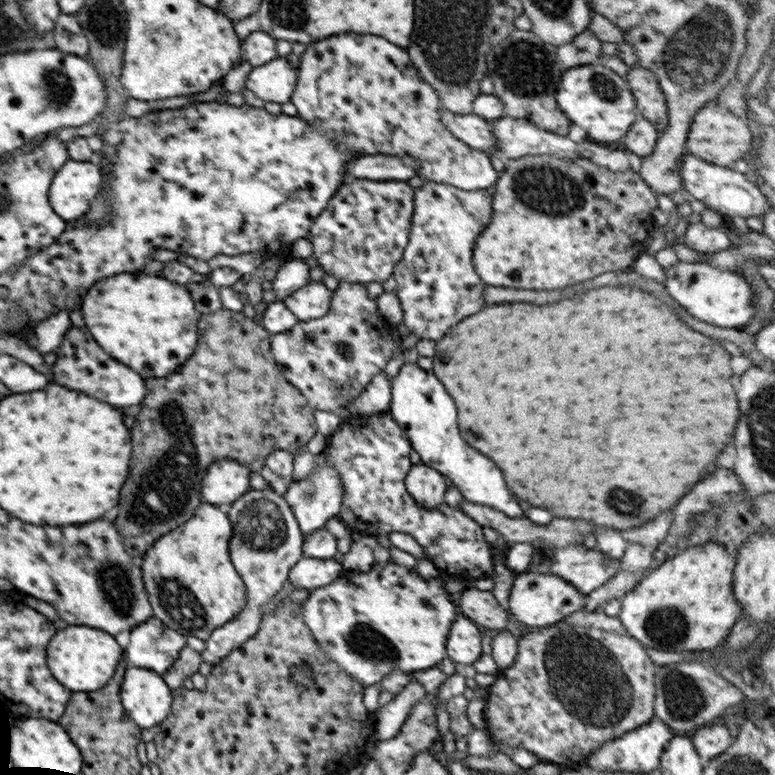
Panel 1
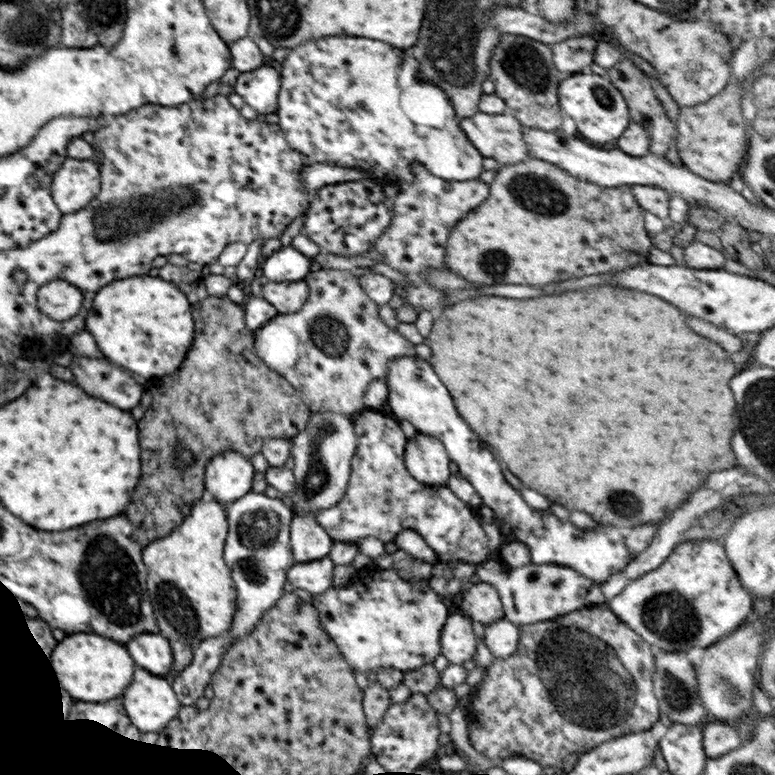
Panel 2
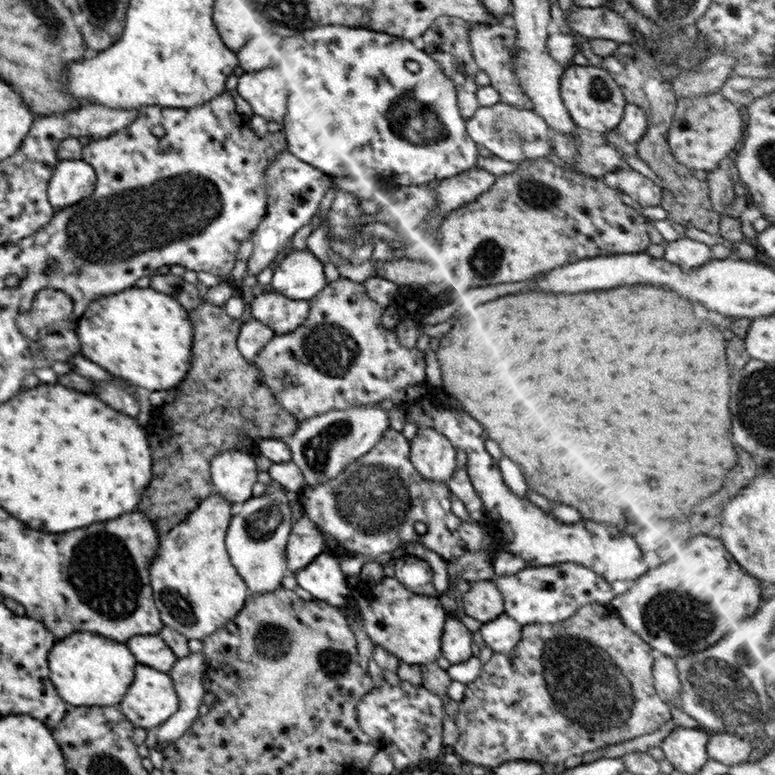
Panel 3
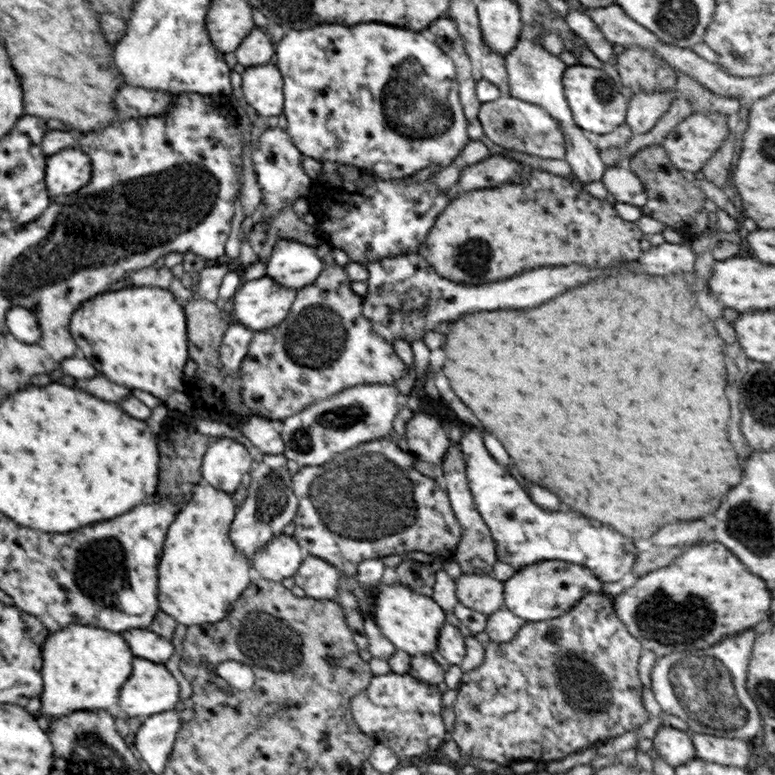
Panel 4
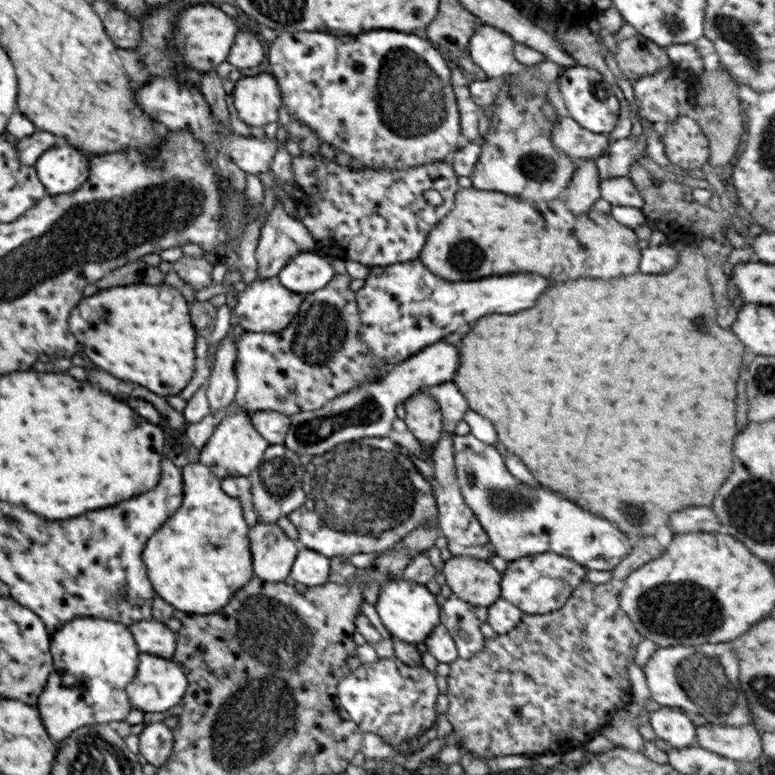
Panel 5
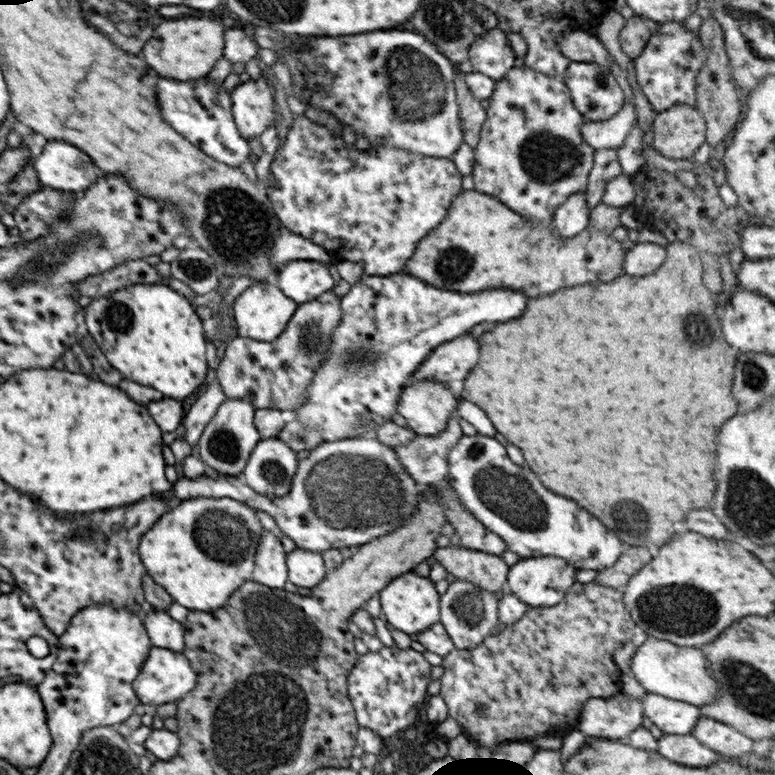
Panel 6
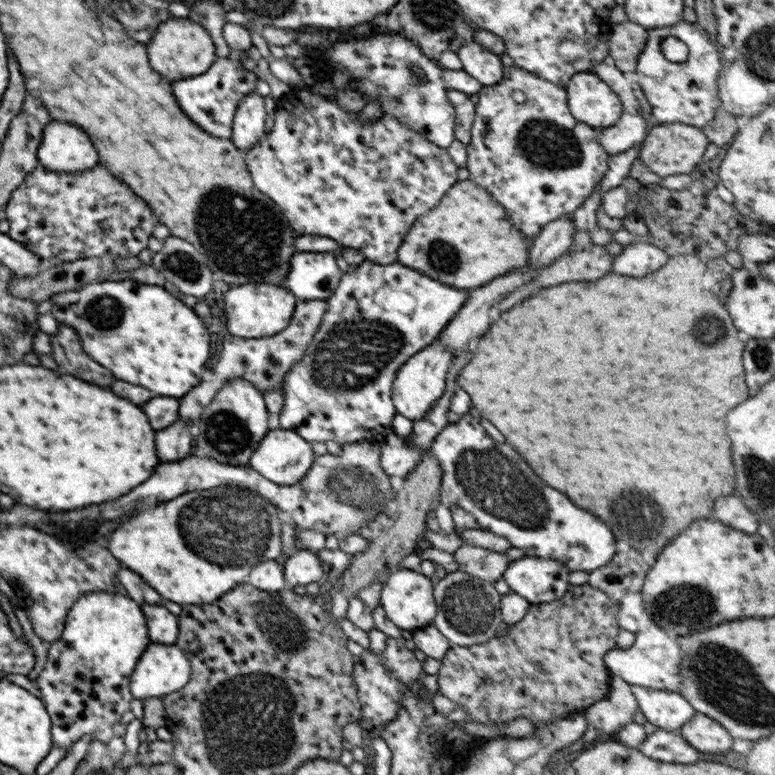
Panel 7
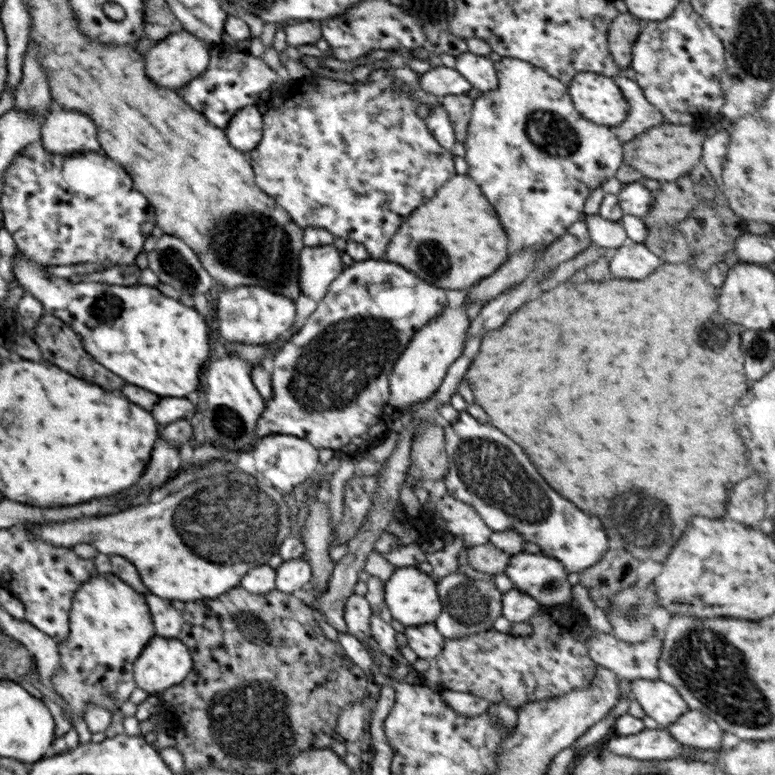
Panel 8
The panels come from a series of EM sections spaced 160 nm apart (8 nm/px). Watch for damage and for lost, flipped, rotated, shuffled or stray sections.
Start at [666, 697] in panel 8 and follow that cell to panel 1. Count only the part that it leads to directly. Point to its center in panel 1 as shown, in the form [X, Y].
[681, 768]

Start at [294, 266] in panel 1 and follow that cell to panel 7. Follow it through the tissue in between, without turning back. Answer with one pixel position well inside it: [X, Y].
[313, 276]

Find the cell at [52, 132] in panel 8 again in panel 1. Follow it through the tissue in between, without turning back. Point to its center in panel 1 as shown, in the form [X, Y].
[74, 189]

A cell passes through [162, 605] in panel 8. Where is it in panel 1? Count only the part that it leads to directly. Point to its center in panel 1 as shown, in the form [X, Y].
[153, 646]

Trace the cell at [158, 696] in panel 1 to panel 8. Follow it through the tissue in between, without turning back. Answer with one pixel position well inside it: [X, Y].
[165, 663]

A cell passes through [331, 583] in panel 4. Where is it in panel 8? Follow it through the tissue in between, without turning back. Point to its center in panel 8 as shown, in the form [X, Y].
[294, 574]

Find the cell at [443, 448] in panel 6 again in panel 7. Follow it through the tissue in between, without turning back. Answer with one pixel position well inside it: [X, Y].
[398, 459]

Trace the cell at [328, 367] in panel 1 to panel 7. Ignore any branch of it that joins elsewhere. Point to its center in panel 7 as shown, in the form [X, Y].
[264, 362]

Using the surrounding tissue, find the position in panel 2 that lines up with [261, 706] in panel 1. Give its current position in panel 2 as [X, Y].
[261, 720]

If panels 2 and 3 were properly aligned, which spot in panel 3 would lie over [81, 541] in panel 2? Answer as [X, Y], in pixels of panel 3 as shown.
[84, 547]

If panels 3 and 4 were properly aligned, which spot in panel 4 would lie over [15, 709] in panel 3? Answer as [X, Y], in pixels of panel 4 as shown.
[6, 703]

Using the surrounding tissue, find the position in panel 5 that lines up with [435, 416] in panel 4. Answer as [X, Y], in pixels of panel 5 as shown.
[436, 414]

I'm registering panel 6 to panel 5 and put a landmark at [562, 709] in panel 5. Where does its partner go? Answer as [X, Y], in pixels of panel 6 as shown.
[557, 703]

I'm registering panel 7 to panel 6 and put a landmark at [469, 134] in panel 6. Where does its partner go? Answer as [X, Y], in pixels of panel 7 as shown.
[464, 132]

